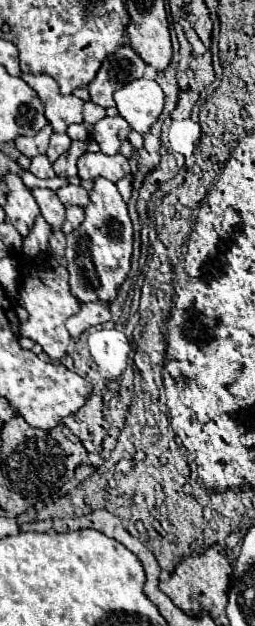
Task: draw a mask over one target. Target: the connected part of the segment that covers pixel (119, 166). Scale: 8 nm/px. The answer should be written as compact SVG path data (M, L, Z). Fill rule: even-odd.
M87 152L77 160L77 168L79 168L79 178L83 180L95 180L97 176L101 176L111 182L117 182L125 174L129 174L129 162L121 154L107 156L101 152L95 154Z

